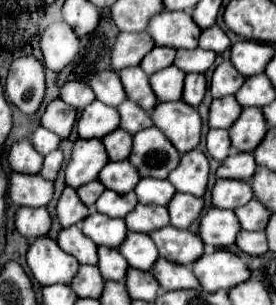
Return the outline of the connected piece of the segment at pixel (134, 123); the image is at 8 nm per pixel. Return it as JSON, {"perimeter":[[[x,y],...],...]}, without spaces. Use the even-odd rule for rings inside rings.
{"perimeter":[[[124,101],[116,109],[120,113],[120,127],[124,131],[130,131],[130,135],[134,135],[134,133],[152,125],[150,115],[140,105],[136,105],[132,101]]]}

